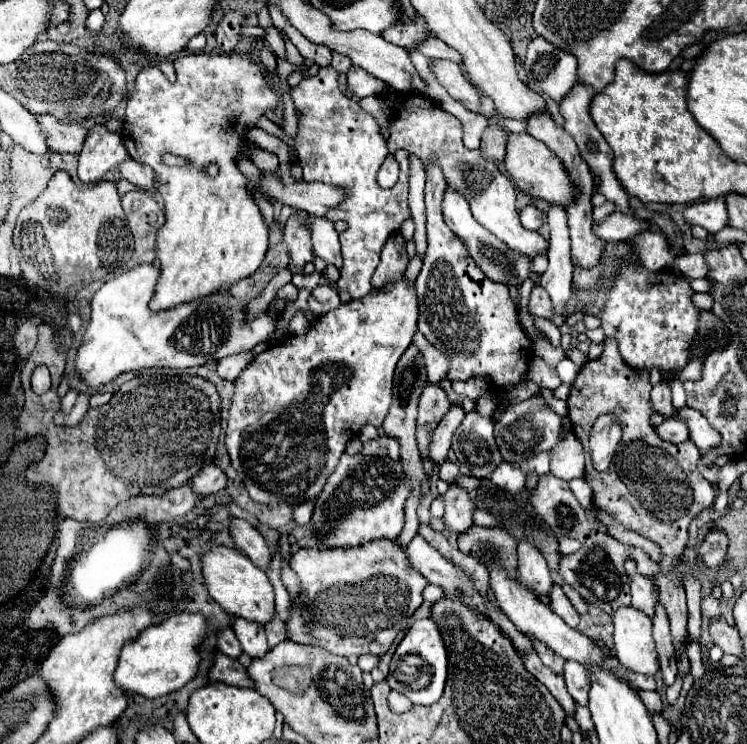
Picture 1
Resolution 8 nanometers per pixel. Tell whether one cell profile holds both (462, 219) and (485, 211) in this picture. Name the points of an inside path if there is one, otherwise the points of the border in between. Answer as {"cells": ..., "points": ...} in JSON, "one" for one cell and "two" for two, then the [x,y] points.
{"cells":"two","points":[[446,188],[454,189],[465,197],[470,205],[475,221],[480,223],[488,232],[496,235],[509,249],[532,258]]}

